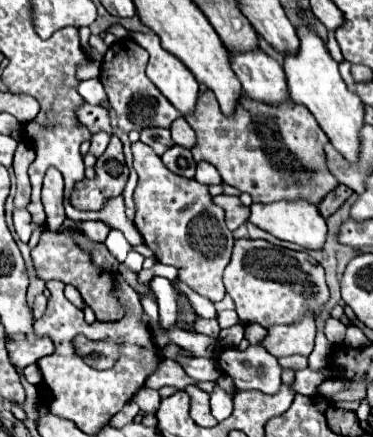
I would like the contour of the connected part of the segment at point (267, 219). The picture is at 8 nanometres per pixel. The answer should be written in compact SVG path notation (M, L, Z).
M298 199L298 201L278 201L278 203L268 203L268 205L260 205L260 203L252 203L250 205L250 223L254 223L256 227L268 231L270 235L274 235L276 239L282 241L290 241L296 243L304 249L322 249L324 239L326 239L326 221L322 215L318 215L316 205Z

